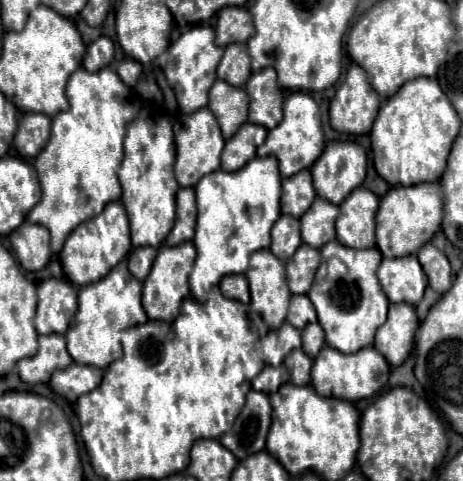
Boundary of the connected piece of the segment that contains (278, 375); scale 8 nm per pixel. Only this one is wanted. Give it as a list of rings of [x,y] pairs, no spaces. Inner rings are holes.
[[[264,366],[264,370],[252,380],[252,388],[260,392],[274,393],[279,387],[289,381],[289,373],[283,366]]]

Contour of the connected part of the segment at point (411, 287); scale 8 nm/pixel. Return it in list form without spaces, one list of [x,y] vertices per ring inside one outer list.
[[[412,254],[408,258],[382,260],[378,268],[378,280],[390,302],[408,302],[416,306],[422,300],[428,278]]]

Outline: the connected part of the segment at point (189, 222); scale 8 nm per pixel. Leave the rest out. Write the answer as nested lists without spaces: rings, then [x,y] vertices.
[[[180,188],[176,194],[176,222],[170,230],[166,244],[176,246],[176,242],[192,240],[196,226],[196,194],[194,188]]]

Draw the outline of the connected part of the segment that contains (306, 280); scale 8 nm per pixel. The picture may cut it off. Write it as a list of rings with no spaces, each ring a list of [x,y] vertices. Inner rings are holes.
[[[300,244],[294,256],[286,262],[286,278],[292,294],[306,294],[310,290],[316,268],[320,266],[320,250]]]

